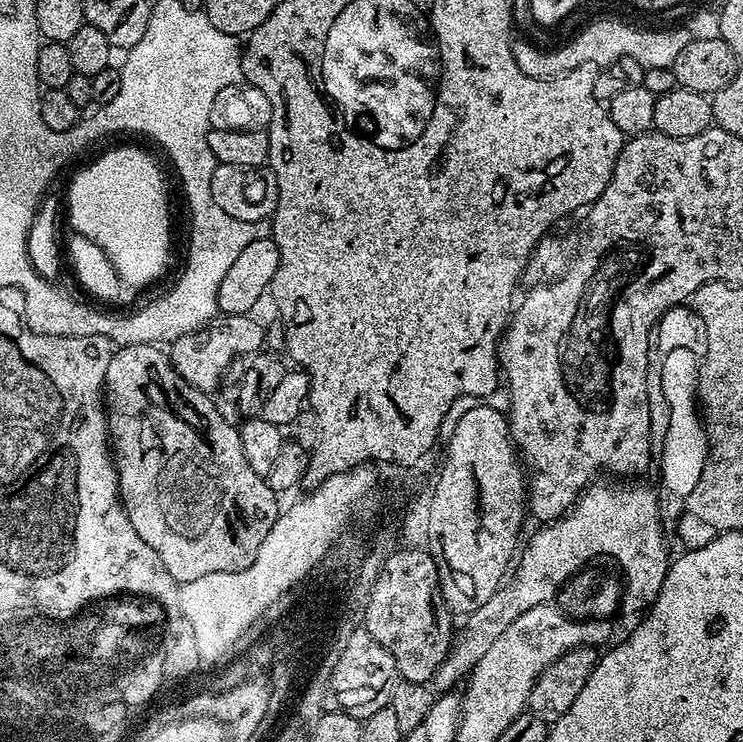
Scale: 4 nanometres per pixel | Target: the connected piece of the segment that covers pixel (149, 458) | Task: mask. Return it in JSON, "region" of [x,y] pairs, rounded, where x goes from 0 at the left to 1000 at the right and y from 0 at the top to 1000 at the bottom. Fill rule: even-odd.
{"region":[[[170,464],[157,468],[148,482],[148,493],[143,493],[140,505],[140,532],[143,535],[143,565],[145,569],[145,585],[148,604],[153,611],[153,629],[156,646],[162,655],[162,673],[180,714],[186,714],[186,725],[218,752],[218,763],[223,763],[226,772],[242,787],[261,784],[261,779],[272,779],[277,774],[293,774],[295,771],[324,771],[331,763],[336,763],[342,753],[336,741],[343,741],[350,733],[350,722],[346,718],[334,717],[334,712],[350,712],[359,714],[366,710],[369,689],[366,690],[367,670],[359,662],[353,660],[351,643],[346,642],[339,629],[328,621],[327,615],[319,612],[307,598],[301,598],[301,561],[291,551],[287,535],[277,528],[268,528],[256,515],[250,515],[231,495],[230,484],[221,480],[209,464]],[[312,722],[323,733],[312,733]]]}

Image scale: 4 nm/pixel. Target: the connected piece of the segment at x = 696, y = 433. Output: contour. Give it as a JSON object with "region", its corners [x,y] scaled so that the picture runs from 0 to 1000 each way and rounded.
{"region":[[[914,468],[908,472],[902,472],[899,474],[892,476],[890,481],[891,488],[888,491],[888,526],[891,528],[891,534],[894,536],[894,542],[899,550],[899,563],[896,566],[896,577],[894,580],[894,590],[891,593],[891,609],[886,612],[886,625],[888,620],[888,642],[891,644],[892,655],[907,668],[911,668],[911,673],[919,674],[925,670],[930,662],[934,660],[937,655],[939,655],[939,648],[945,642],[945,633],[949,632],[949,620],[953,616],[953,585],[952,578],[946,571],[946,565],[942,557],[941,549],[941,518],[939,512],[939,499],[935,497],[935,484],[930,480],[930,476],[925,474],[918,468]]]}

